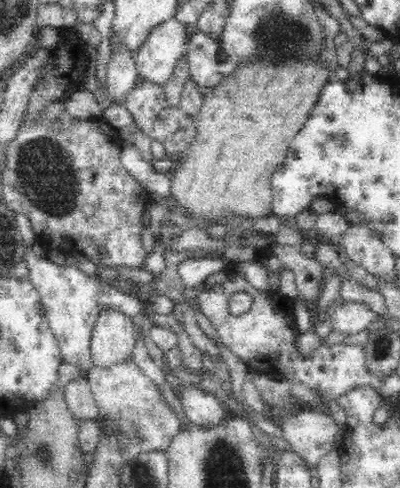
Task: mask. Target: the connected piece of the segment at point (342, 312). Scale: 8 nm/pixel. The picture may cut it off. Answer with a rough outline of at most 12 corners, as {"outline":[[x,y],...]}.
{"outline":[[364,305],[340,307],[326,313],[330,335],[363,332],[376,319]]}

